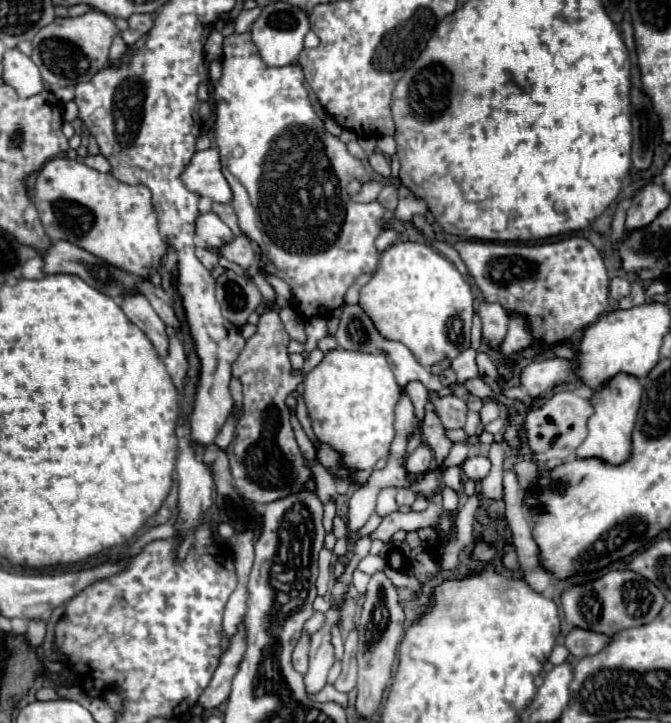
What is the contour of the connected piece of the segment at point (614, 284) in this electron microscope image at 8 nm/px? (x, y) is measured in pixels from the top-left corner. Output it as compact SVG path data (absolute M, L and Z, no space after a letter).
M613 278L611 284L609 284L609 294L615 298L615 300L621 300L623 296L629 294L629 280L627 278Z

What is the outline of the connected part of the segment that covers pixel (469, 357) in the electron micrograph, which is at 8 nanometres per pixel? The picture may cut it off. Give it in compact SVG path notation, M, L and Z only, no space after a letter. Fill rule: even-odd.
M467 348L459 358L455 358L451 362L451 368L457 374L457 382L465 382L469 378L479 376L479 370L477 370L477 364L475 364L475 356L477 356L477 352L473 348Z

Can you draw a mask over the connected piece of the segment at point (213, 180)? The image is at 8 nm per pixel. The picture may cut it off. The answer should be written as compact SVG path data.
M217 148L197 152L193 160L185 166L181 174L181 182L191 192L199 196L207 196L213 202L221 202L221 204L231 202L231 188L221 174L221 162L219 162Z

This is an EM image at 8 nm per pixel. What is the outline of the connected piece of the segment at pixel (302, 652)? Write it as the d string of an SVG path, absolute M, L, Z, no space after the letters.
M303 634L301 640L297 642L293 650L293 666L299 674L307 672L307 662L309 662L309 638Z

